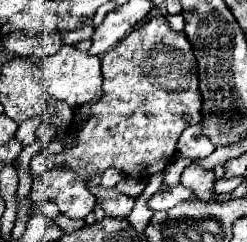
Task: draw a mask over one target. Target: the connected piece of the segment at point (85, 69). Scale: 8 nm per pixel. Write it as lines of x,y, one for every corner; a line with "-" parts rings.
62,46
54,56
48,56
48,58
39,59
32,56
17,56
25,57
29,61
32,59
33,64
42,68
42,74
44,74
44,80
46,80
46,94
50,98
56,100
56,105
52,108
56,108
56,114
58,114
58,102
66,102
70,108
80,108
82,104
90,102
96,92
102,88
102,68
100,68
100,58
98,56
90,56
90,54
60,54
64,50
76,50
74,46

